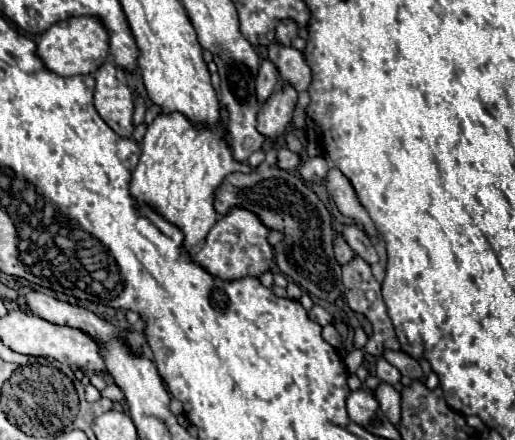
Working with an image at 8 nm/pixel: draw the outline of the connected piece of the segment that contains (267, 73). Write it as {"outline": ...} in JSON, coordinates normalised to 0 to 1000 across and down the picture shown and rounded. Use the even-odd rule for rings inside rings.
{"outline":[[[511,136],[507,155],[503,155],[503,168],[499,168],[499,182],[495,182],[495,214],[499,214],[499,232],[511,236],[538,200],[542,191],[542,173],[538,173],[538,155],[522,141],[522,136]]]}

